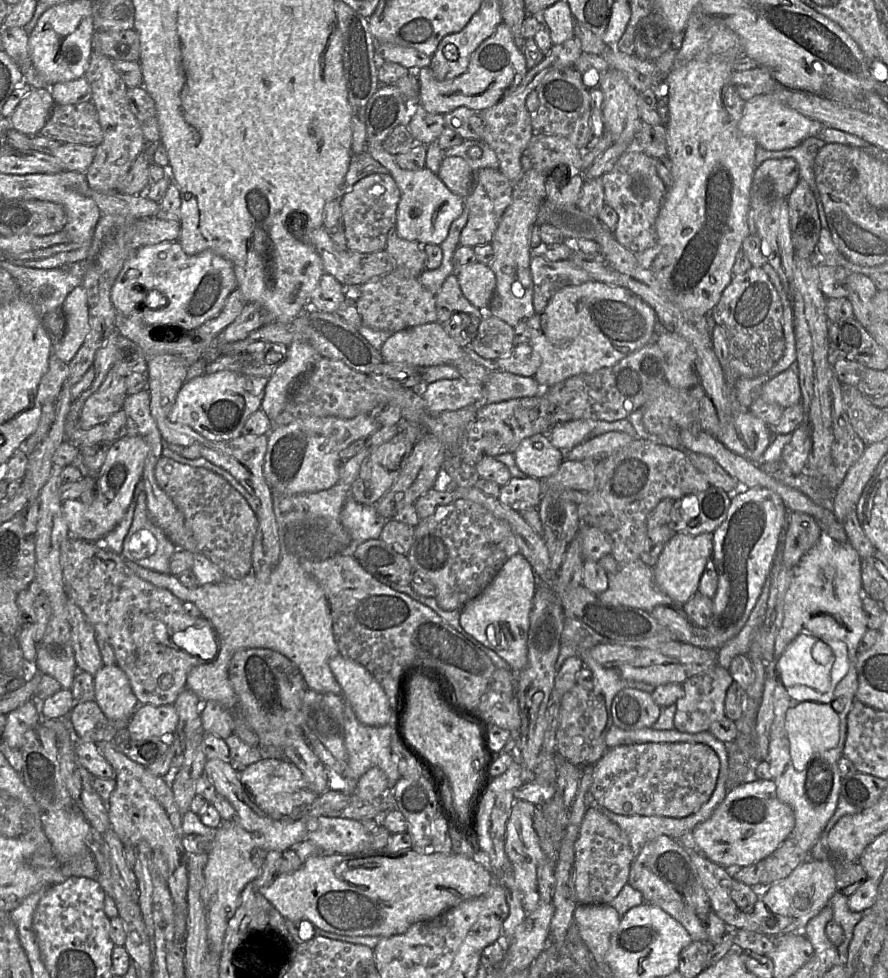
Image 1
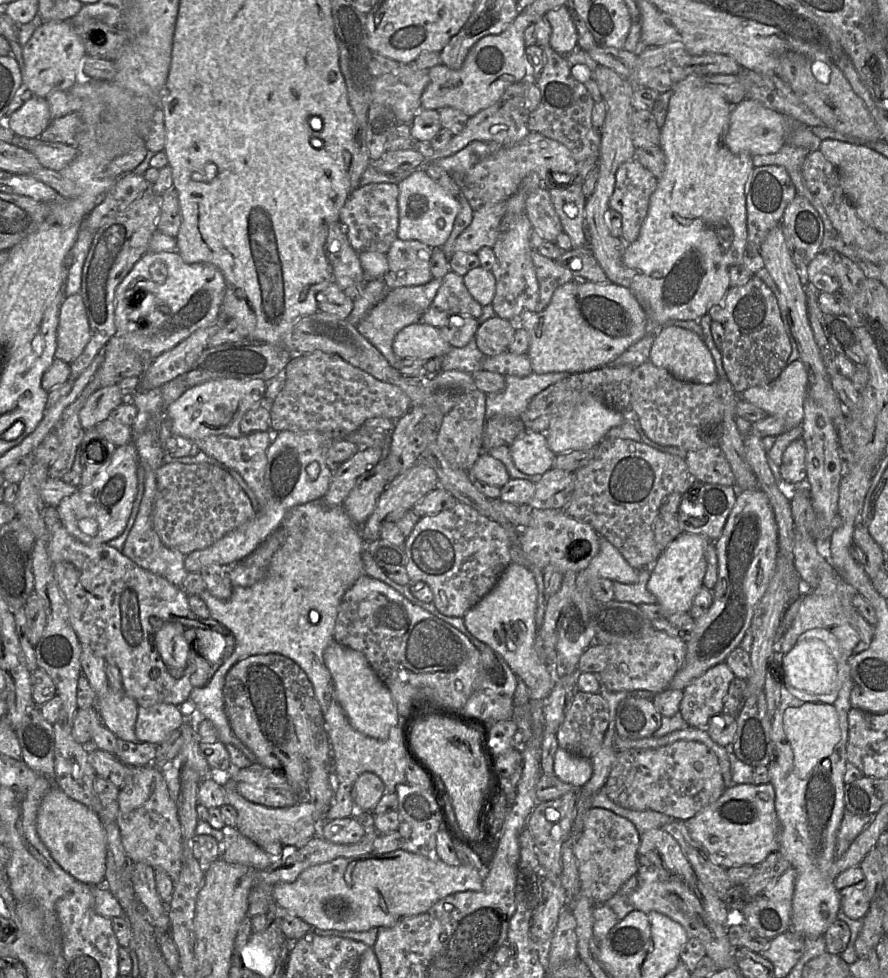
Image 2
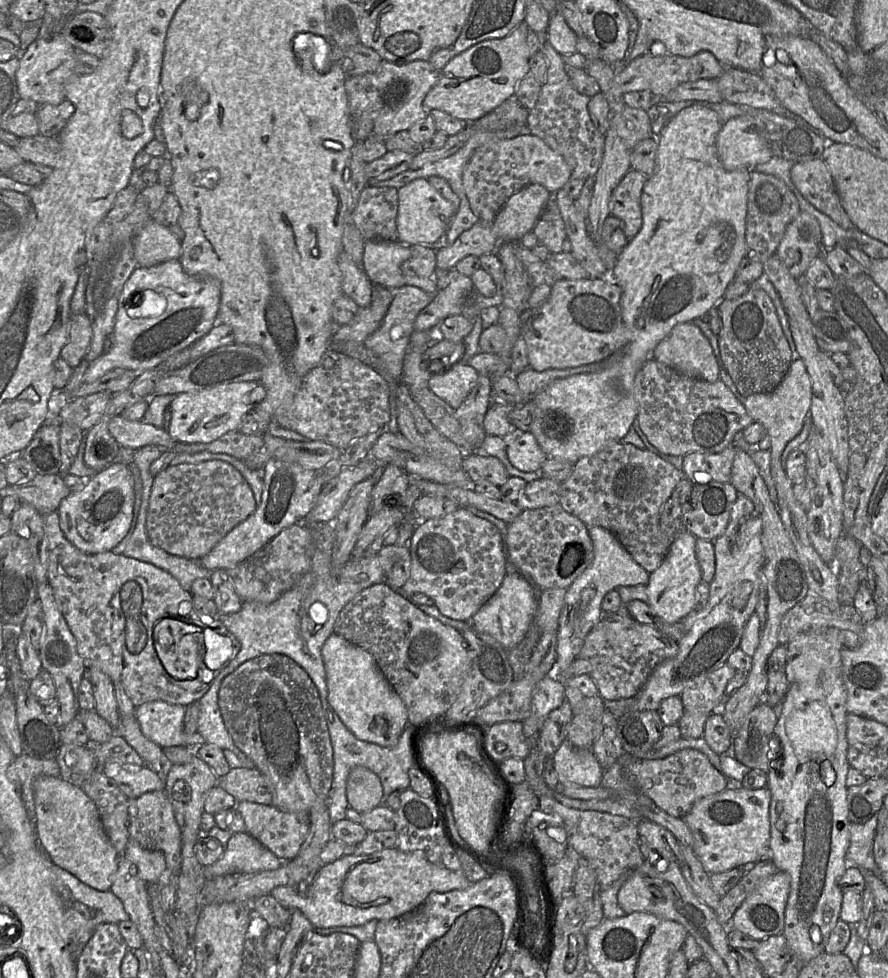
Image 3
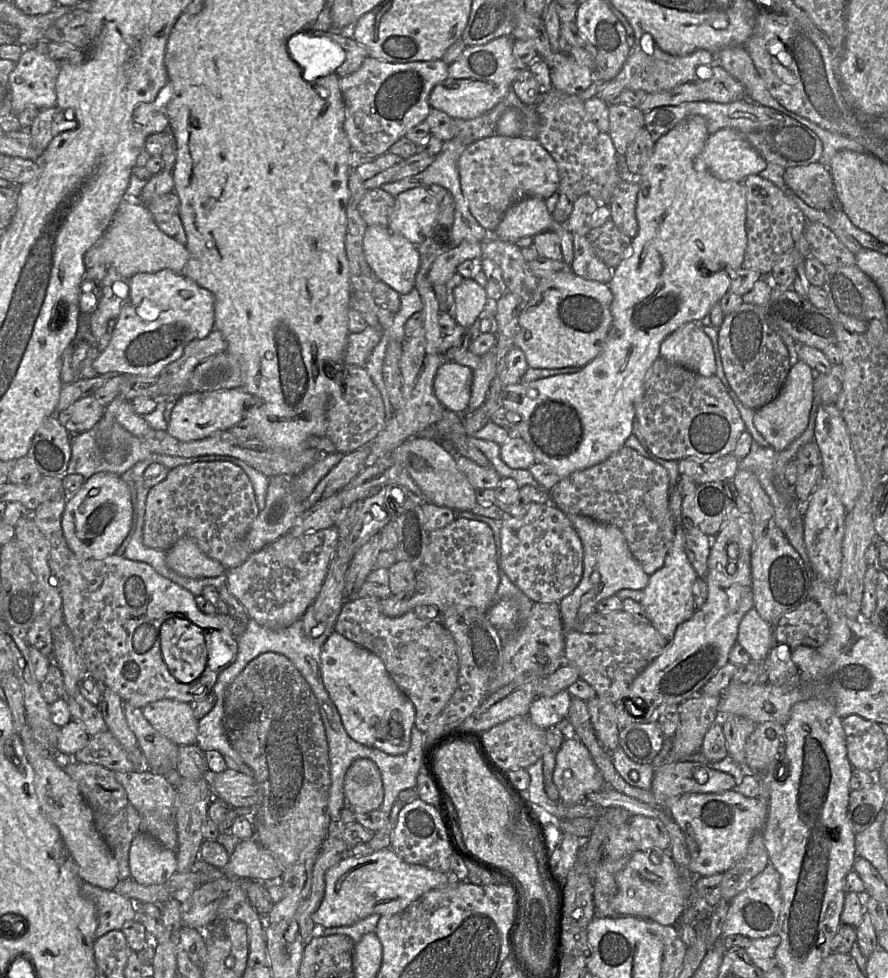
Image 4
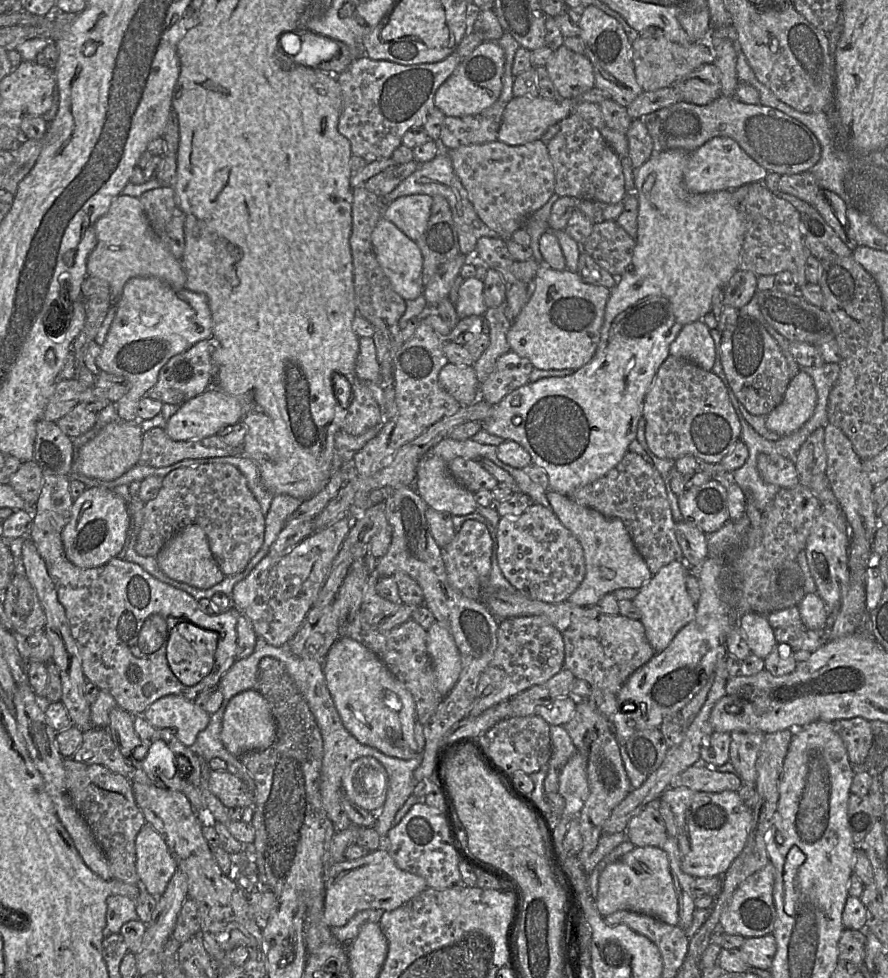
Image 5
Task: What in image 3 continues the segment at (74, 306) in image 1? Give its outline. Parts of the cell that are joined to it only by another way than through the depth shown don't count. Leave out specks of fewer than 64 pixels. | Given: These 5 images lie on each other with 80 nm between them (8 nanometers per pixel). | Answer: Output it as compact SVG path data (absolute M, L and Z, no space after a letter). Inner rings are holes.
M86 312L74 315L72 313L69 324L69 335L66 344L60 352L71 368L79 366L85 359L92 338L92 327Z

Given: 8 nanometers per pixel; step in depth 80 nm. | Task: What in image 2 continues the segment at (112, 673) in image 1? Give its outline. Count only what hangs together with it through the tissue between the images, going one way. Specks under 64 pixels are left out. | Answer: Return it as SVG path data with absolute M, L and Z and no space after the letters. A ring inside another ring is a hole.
M110 689L106 694L99 695L96 700L96 708L102 723L119 739L129 742L140 742L135 735L135 722L137 718L137 703L125 692L115 694Z

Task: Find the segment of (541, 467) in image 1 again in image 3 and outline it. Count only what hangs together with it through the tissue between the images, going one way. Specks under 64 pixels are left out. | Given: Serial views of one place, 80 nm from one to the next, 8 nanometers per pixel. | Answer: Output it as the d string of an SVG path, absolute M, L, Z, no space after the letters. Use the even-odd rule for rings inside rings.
M518 432L506 440L507 457L515 468L523 472L540 471L547 456L531 432Z

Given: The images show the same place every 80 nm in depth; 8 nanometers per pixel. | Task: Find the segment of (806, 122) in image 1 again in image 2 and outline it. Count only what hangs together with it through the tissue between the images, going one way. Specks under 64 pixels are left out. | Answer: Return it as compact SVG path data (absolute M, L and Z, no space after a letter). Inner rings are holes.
M744 99L732 108L729 129L725 138L726 145L734 154L746 153L751 156L774 154L786 144L786 134L792 122L794 121L788 116L756 100Z

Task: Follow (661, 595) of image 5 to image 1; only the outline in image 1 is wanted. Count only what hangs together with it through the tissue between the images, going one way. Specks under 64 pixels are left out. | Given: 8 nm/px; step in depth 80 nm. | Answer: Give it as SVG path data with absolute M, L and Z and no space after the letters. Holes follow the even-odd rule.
M676 533L666 543L653 567L655 582L678 606L683 606L698 592L700 578L713 556L713 535Z

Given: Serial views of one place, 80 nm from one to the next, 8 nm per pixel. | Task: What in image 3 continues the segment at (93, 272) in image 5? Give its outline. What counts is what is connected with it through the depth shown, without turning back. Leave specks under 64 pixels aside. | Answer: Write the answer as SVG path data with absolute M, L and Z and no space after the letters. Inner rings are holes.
M153 219L138 232L133 246L137 266L141 267L179 259L181 255L181 241Z

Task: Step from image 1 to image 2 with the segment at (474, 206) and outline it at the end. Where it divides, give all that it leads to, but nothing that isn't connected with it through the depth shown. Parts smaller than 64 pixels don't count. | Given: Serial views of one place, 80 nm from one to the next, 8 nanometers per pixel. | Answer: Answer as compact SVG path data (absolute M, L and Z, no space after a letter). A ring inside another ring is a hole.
M506 202L485 204L475 210L471 224L456 239L453 253L476 254L483 247L493 248L505 213Z

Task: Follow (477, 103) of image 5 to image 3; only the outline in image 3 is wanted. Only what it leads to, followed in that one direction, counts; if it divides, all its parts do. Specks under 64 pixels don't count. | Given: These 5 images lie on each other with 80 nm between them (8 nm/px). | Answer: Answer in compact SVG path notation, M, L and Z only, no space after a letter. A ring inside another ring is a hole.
M525 21L503 38L489 39L455 55L441 70L436 84L423 100L424 108L444 111L468 123L474 122L515 94L518 83L530 73Z

